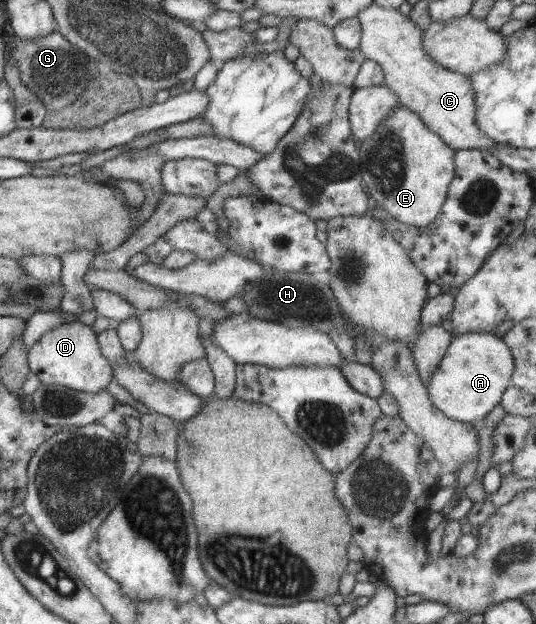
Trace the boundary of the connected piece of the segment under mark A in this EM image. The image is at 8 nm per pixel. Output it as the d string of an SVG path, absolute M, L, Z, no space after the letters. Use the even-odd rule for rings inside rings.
M464 333L453 336L444 357L425 385L436 410L452 421L476 426L496 405L511 385L514 360L502 337L491 333Z

